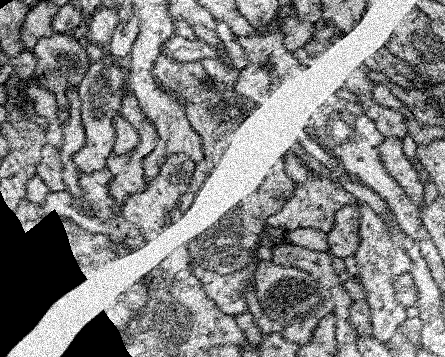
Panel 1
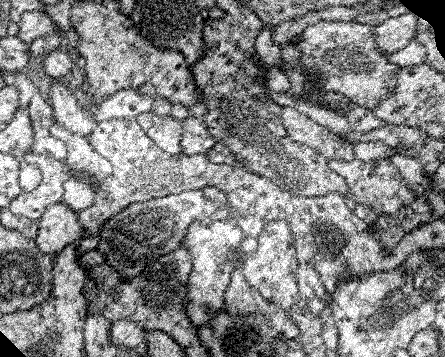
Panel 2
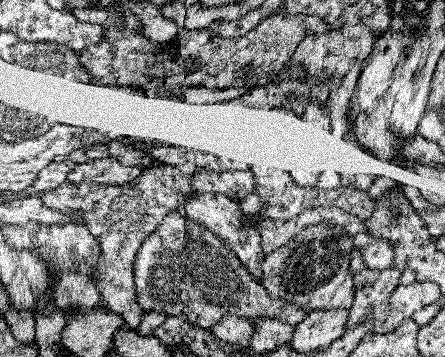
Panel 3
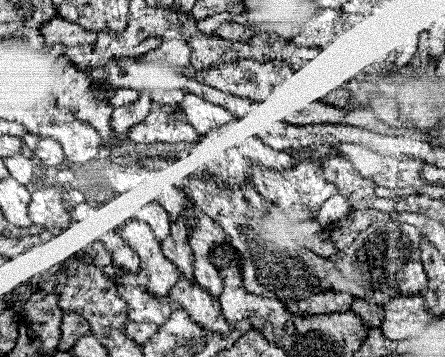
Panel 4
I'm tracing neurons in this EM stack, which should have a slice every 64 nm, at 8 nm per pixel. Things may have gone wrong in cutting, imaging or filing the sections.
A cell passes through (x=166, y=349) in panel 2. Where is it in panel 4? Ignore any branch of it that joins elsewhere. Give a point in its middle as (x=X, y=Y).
(x=372, y=316)

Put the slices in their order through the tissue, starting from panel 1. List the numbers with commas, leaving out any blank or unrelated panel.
1, 4, 3, 2

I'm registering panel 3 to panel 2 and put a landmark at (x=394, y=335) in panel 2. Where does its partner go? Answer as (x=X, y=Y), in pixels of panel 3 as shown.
(x=407, y=111)

